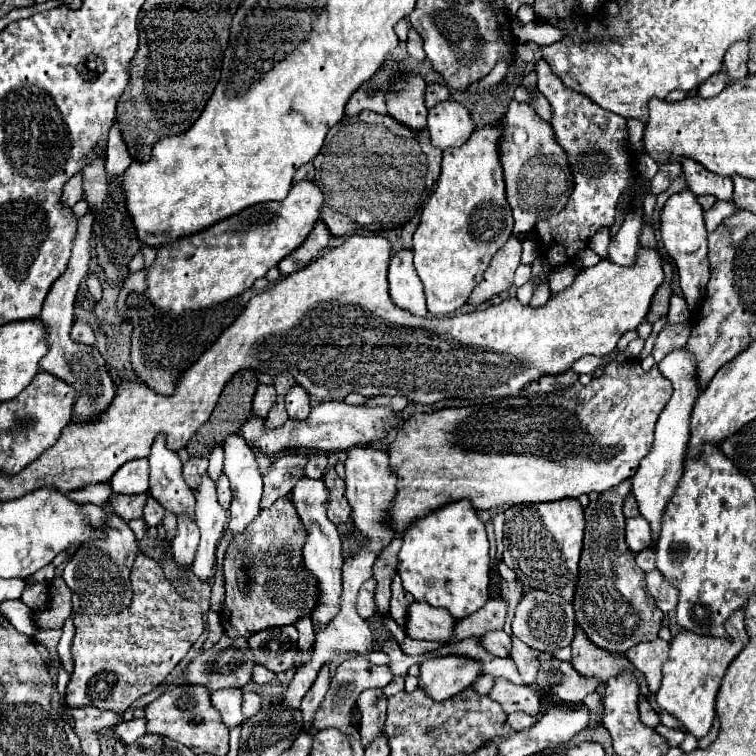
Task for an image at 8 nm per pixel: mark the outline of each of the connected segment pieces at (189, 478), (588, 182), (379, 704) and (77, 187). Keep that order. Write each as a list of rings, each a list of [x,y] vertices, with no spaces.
[[[189,457],[189,461],[183,465],[183,477],[191,489],[197,489],[199,477],[207,471],[207,457]]]
[[[539,59],[535,63],[537,89],[547,97],[553,107],[553,131],[561,147],[565,149],[571,169],[573,169],[573,193],[569,203],[559,215],[547,217],[537,223],[537,235],[541,247],[553,267],[569,263],[599,227],[609,227],[615,219],[617,199],[635,187],[635,169],[627,145],[627,121],[611,111],[601,109],[587,95],[581,95],[561,83],[561,79],[551,73],[549,65]]]
[[[365,689],[359,699],[357,707],[361,711],[361,745],[369,745],[377,733],[383,733],[383,723],[385,723],[385,707],[387,707],[387,697],[383,695],[381,689]]]
[[[75,173],[75,175],[71,177],[71,181],[65,183],[61,201],[65,201],[65,205],[73,207],[81,197],[83,197],[83,175],[81,175],[81,173]]]

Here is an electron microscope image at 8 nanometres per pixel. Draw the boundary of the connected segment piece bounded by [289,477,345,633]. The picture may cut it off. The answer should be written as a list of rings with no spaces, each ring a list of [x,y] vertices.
[[[301,477],[295,483],[295,487],[291,489],[289,497],[297,509],[297,515],[303,523],[303,527],[307,529],[305,545],[303,545],[303,561],[305,561],[305,569],[317,579],[319,593],[317,593],[317,603],[311,611],[311,621],[313,621],[315,633],[319,633],[339,613],[339,605],[341,605],[341,567],[345,563],[343,553],[341,553],[341,535],[327,517],[329,491],[323,481],[313,481],[313,479]]]

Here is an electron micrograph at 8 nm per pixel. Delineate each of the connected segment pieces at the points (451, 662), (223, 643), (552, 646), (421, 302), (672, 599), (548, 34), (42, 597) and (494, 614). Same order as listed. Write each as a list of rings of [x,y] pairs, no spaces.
[[[443,655],[421,663],[419,687],[435,701],[443,701],[471,687],[481,675],[481,661],[465,655]]]
[[[225,633],[221,635],[219,643],[215,643],[209,651],[199,653],[183,671],[183,681],[191,685],[205,685],[209,691],[225,689],[225,687],[243,687],[247,681],[251,681],[251,671],[253,671],[253,657],[249,657],[247,649],[247,639],[245,637],[227,637]]]
[[[533,589],[527,591],[517,605],[515,619],[513,619],[513,635],[517,635],[523,643],[527,643],[537,651],[553,653],[561,647],[567,647],[573,641],[573,633],[575,633],[573,621],[575,621],[575,611],[571,603],[563,601],[555,593]]]
[[[401,249],[393,255],[389,265],[389,293],[395,305],[411,311],[413,315],[425,317],[427,305],[421,289],[421,281],[413,267],[413,251]]]
[[[653,569],[647,573],[647,591],[653,595],[657,607],[663,613],[675,611],[677,599],[679,599],[679,589],[675,589],[675,585],[669,583],[659,569]]]
[[[531,21],[529,25],[523,25],[523,27],[513,23],[513,33],[517,33],[519,43],[533,41],[537,45],[553,45],[567,35],[567,31],[563,31],[559,27],[553,27],[549,23],[535,23],[535,21]]]
[[[35,583],[35,585],[27,585],[27,589],[23,591],[21,601],[23,601],[27,607],[31,607],[33,611],[43,609],[45,603],[49,603],[47,587],[45,587],[45,585],[39,585],[39,583]]]
[[[489,599],[485,607],[481,607],[477,613],[457,621],[455,625],[455,639],[467,639],[467,637],[481,637],[485,631],[491,629],[503,629],[507,617],[507,601],[505,599]]]

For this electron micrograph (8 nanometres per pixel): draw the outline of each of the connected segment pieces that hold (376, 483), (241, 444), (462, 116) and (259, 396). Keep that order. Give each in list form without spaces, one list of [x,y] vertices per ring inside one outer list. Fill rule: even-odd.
[[[355,445],[349,447],[347,451],[345,469],[347,469],[345,485],[349,505],[353,509],[353,523],[365,537],[369,537],[369,543],[365,547],[373,549],[375,553],[381,553],[381,549],[387,547],[393,539],[393,529],[387,523],[387,509],[395,497],[397,479],[389,469],[389,457],[385,451],[377,451],[371,445]]]
[[[229,435],[223,443],[225,449],[225,467],[223,473],[229,477],[231,481],[231,493],[233,493],[233,501],[231,501],[231,509],[229,509],[229,531],[235,537],[237,533],[241,533],[261,511],[259,503],[261,503],[261,493],[263,493],[263,481],[257,469],[257,459],[255,453],[245,445],[245,441],[241,441],[241,435]]]
[[[447,99],[429,109],[427,129],[431,133],[431,143],[435,147],[459,147],[473,133],[473,121],[463,105],[459,105],[453,99]]]
[[[261,383],[261,385],[257,387],[255,397],[253,397],[253,413],[265,417],[265,415],[269,413],[269,409],[273,407],[275,397],[277,397],[277,393],[275,393],[273,385],[263,385],[263,383]]]

